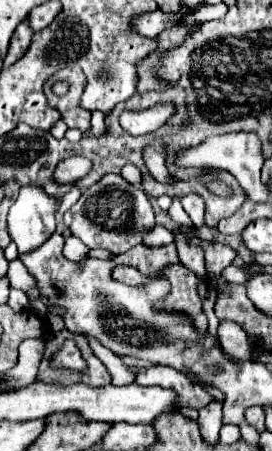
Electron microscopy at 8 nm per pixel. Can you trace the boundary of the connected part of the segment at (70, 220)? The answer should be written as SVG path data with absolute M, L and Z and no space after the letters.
M106 175L102 181L94 183L90 189L86 189L82 193L82 197L64 213L64 223L70 227L70 233L74 237L78 237L86 247L100 247L100 249L106 249L114 255L118 253L124 253L128 249L132 249L134 245L142 243L146 233L154 229L156 221L154 221L154 209L144 193L144 189L140 185L130 185L126 179L122 179L122 175Z

